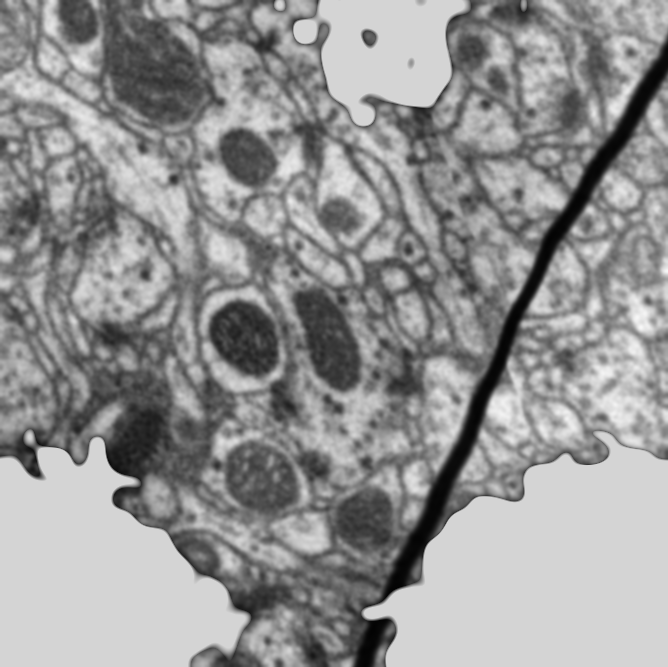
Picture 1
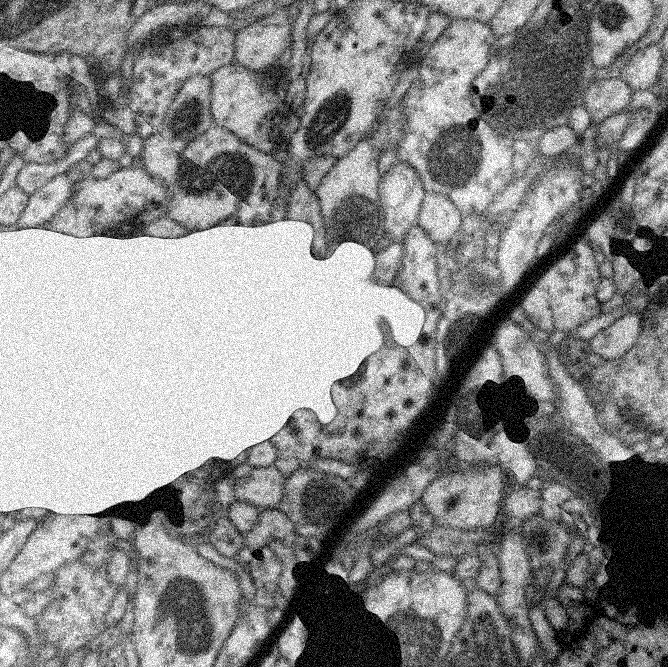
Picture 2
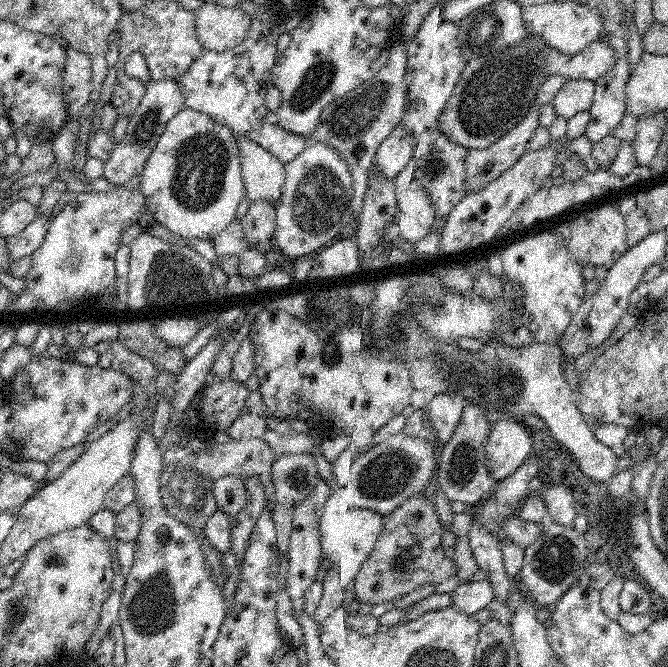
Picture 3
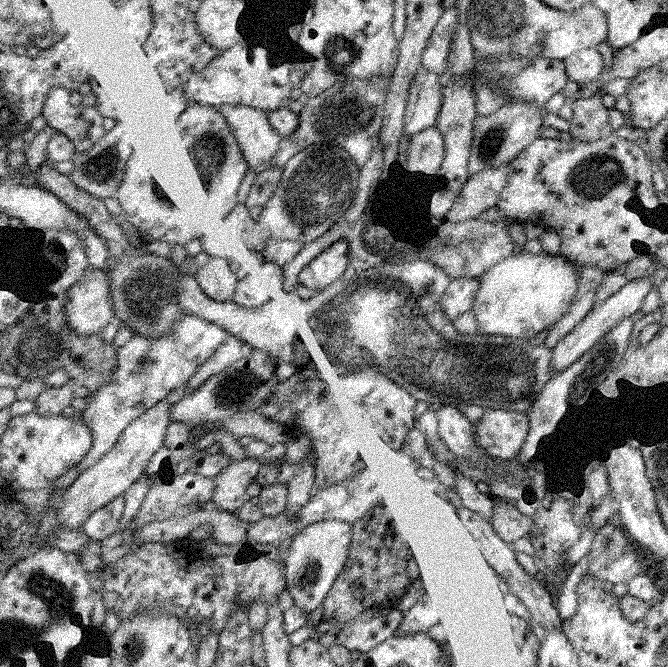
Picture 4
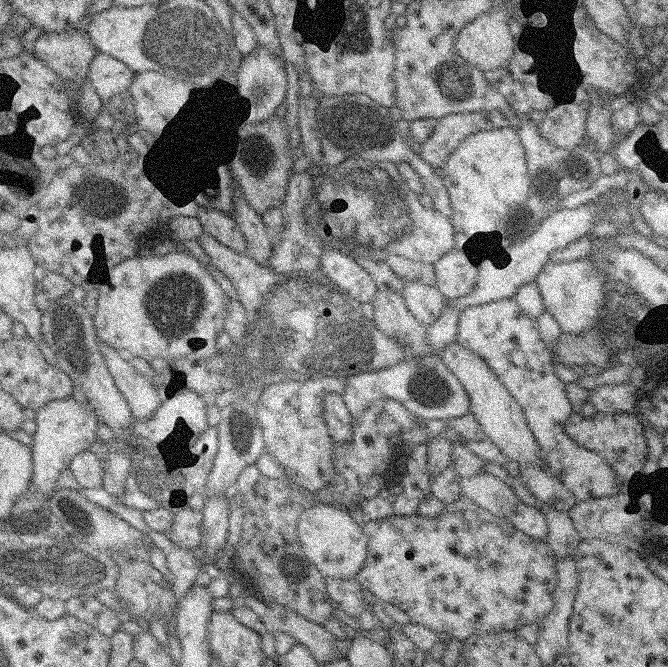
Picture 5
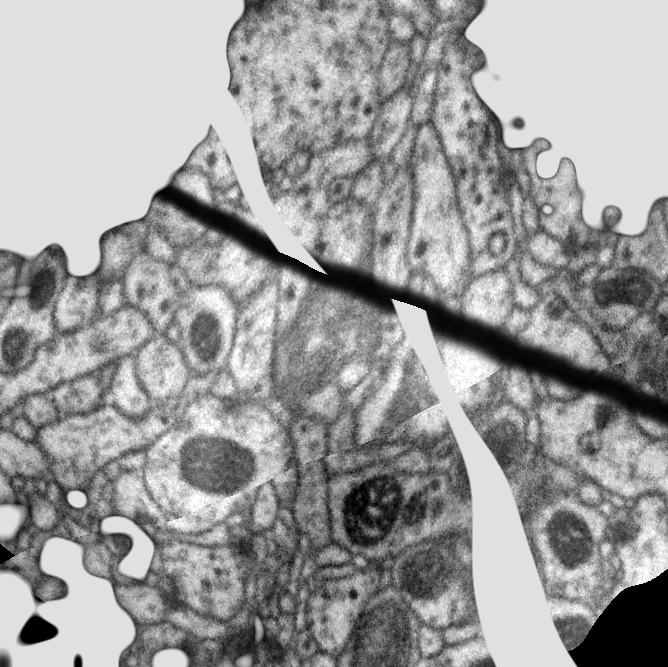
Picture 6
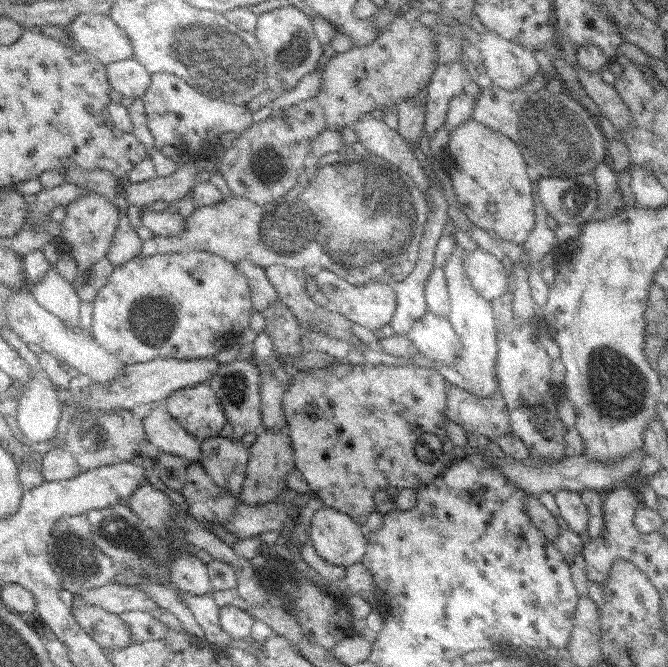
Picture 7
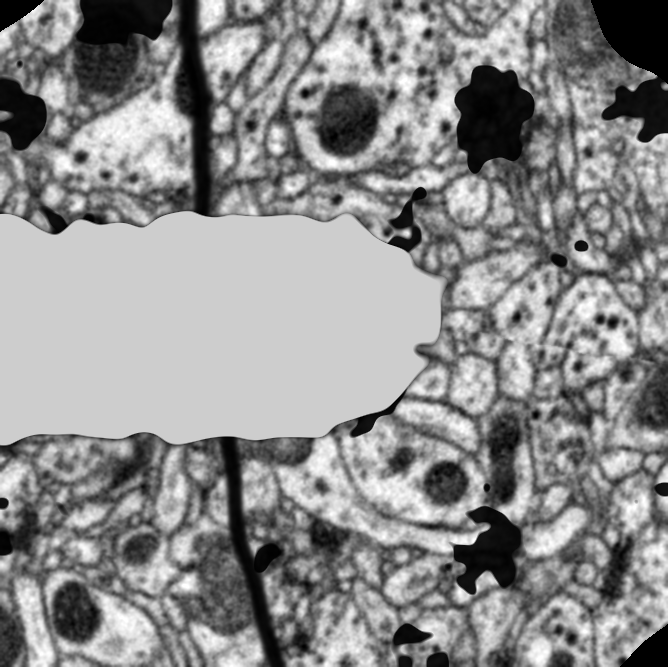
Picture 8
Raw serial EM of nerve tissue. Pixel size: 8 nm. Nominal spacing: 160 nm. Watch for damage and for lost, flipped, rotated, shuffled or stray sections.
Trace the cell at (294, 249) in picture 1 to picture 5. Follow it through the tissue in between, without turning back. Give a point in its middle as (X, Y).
(339, 266)

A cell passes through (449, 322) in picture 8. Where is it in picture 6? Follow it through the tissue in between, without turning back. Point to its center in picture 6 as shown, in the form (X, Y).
(147, 283)

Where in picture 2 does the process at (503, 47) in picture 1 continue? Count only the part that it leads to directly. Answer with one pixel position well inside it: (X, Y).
(189, 114)

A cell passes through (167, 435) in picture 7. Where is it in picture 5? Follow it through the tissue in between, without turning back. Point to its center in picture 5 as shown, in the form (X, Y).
(144, 400)

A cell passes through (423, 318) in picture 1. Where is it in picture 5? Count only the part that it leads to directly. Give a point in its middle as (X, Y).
(456, 274)

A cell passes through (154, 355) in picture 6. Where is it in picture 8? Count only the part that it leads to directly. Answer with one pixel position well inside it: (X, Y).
(474, 388)

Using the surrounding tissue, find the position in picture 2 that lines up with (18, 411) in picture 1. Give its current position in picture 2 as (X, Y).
(661, 397)

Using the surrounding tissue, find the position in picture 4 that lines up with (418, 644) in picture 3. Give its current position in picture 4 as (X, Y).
(385, 658)

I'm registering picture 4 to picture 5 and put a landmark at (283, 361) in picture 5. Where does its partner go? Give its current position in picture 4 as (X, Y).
(388, 359)

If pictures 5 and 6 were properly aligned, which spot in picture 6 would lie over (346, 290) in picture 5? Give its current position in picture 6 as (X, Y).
(390, 325)

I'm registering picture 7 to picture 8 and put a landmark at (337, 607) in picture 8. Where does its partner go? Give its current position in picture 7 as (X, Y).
(122, 169)

